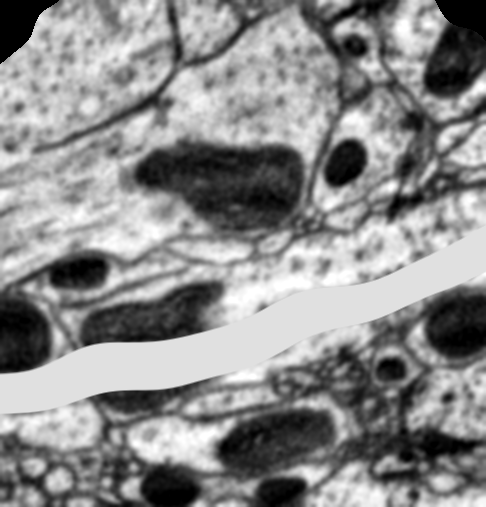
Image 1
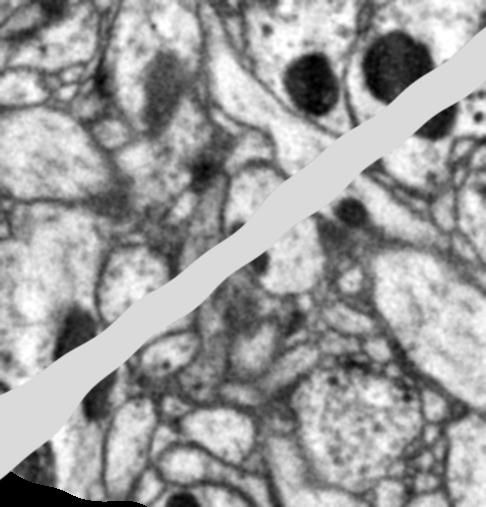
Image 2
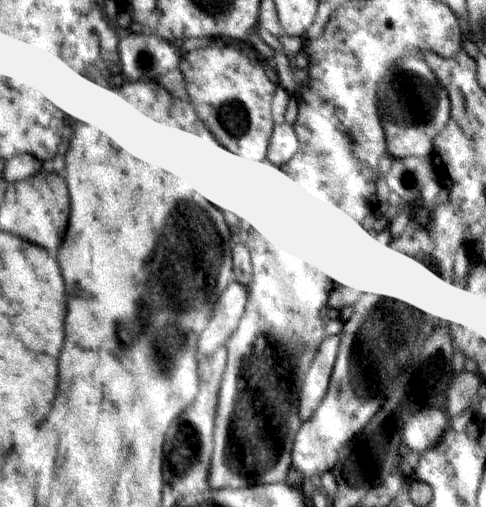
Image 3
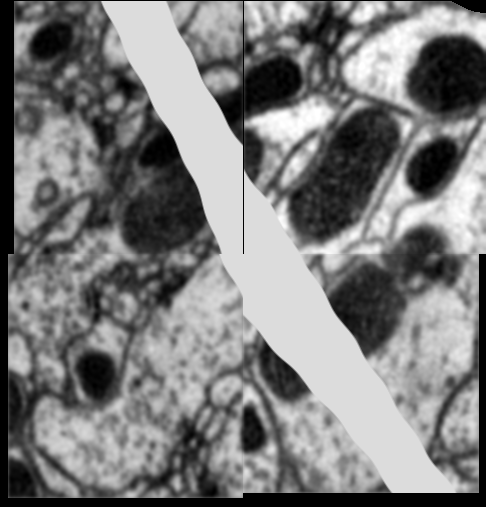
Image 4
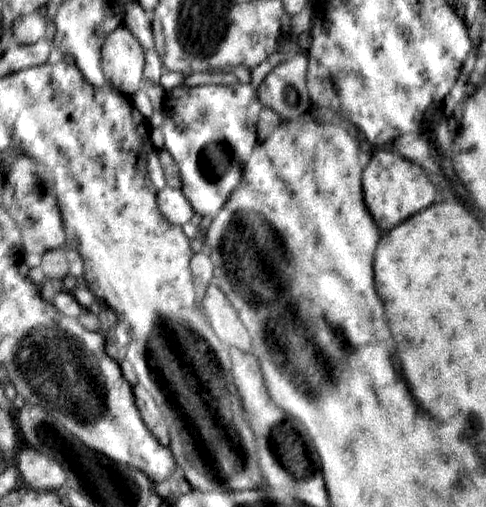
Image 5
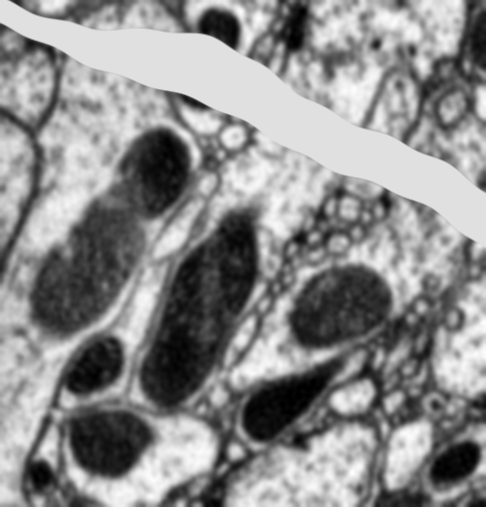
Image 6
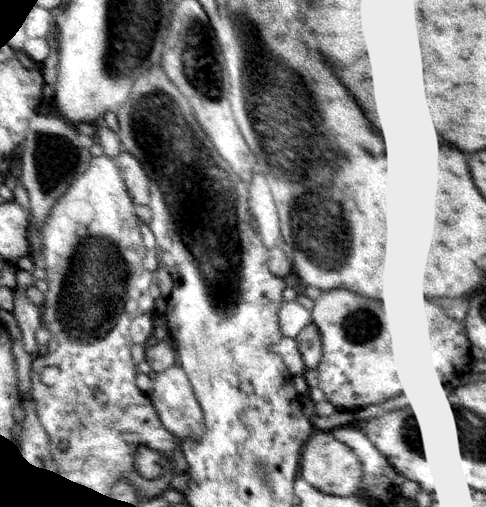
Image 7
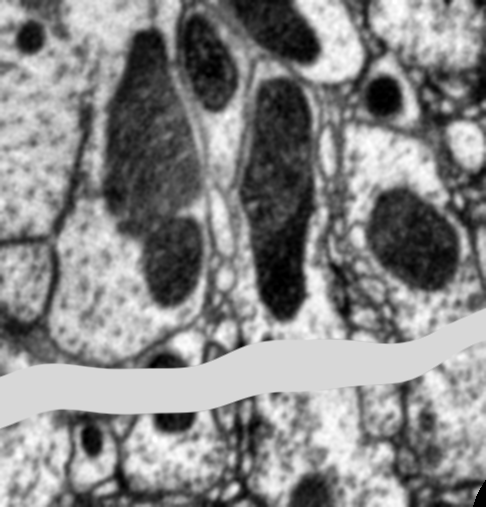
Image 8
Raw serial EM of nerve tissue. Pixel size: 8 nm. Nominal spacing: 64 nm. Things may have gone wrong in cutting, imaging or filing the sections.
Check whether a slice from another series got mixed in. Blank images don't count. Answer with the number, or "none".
2

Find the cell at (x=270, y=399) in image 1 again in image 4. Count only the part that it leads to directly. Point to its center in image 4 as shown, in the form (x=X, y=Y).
(x=303, y=155)

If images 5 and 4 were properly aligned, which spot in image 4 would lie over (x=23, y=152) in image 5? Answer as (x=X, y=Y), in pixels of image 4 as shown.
(x=80, y=399)

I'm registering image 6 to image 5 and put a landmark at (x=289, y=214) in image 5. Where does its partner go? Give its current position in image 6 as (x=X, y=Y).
(x=122, y=126)

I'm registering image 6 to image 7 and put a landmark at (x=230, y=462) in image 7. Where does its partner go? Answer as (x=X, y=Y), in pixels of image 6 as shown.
(x=399, y=40)

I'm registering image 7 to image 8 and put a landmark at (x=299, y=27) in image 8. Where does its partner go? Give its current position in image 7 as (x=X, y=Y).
(x=104, y=58)

